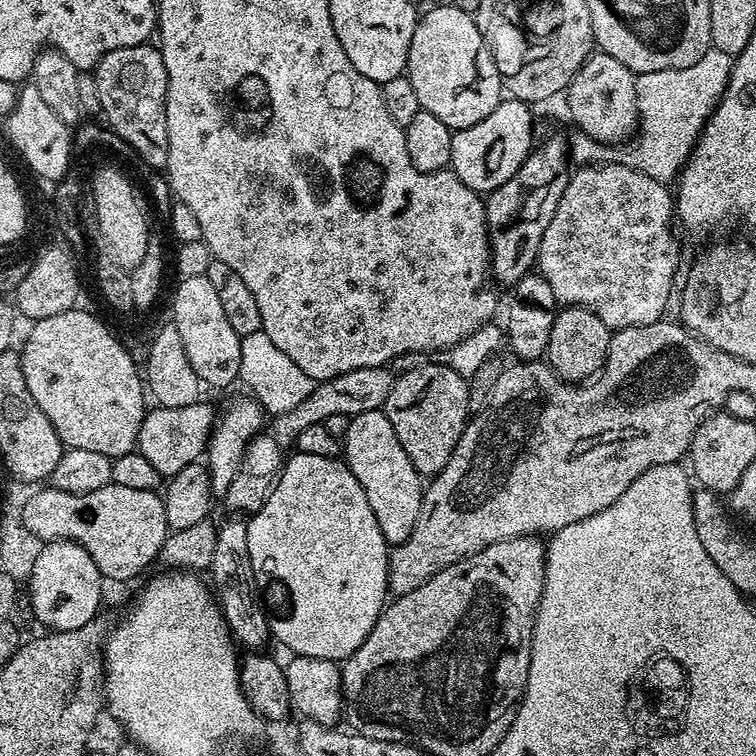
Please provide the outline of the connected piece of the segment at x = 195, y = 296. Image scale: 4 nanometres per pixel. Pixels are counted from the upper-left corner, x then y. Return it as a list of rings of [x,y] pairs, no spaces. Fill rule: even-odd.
[[[207,276],[183,278],[179,283],[172,296],[170,320],[182,338],[182,346],[186,346],[186,358],[190,358],[194,374],[198,374],[201,385],[207,387],[209,384],[212,388],[224,388],[237,383],[240,380],[241,336],[234,334],[214,286],[210,286]]]

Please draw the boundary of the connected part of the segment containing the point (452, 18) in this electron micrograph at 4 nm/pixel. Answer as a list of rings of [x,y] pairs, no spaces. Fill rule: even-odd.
[[[445,2],[441,8],[432,8],[417,19],[414,38],[410,38],[406,75],[418,93],[420,107],[434,114],[434,118],[446,122],[446,126],[453,130],[482,122],[482,118],[486,118],[486,114],[490,114],[490,110],[494,110],[502,99],[502,72],[492,57],[485,33],[483,36],[480,32],[483,32],[481,25],[476,23],[473,14],[463,12],[451,2]]]

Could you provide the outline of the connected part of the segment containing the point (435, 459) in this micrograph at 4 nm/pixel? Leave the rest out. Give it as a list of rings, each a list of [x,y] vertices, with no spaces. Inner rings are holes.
[[[422,364],[416,366],[404,374],[400,373],[393,379],[390,394],[387,395],[383,411],[394,427],[398,442],[402,444],[402,450],[409,455],[414,468],[421,477],[431,478],[445,468],[446,462],[453,454],[454,446],[458,438],[464,433],[465,426],[470,419],[468,410],[469,386],[468,380],[458,372],[454,372],[450,364]]]

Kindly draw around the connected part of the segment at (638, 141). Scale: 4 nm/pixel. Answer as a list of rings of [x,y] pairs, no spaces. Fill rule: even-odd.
[[[709,50],[694,62],[694,66],[639,73],[636,97],[640,123],[634,139],[623,145],[624,153],[618,156],[619,163],[639,168],[642,174],[671,185],[688,163],[704,123],[712,117],[716,103],[723,96],[733,63],[734,58],[730,54]]]

